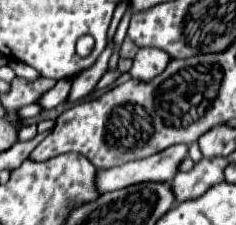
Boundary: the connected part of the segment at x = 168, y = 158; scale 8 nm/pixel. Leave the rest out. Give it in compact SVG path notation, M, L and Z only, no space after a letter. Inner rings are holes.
M178 144L144 160L126 162L110 170L98 170L96 190L98 194L106 194L132 184L140 184L140 182L152 182L152 180L170 182L178 172L178 164L186 158L186 154L188 154L188 146Z

